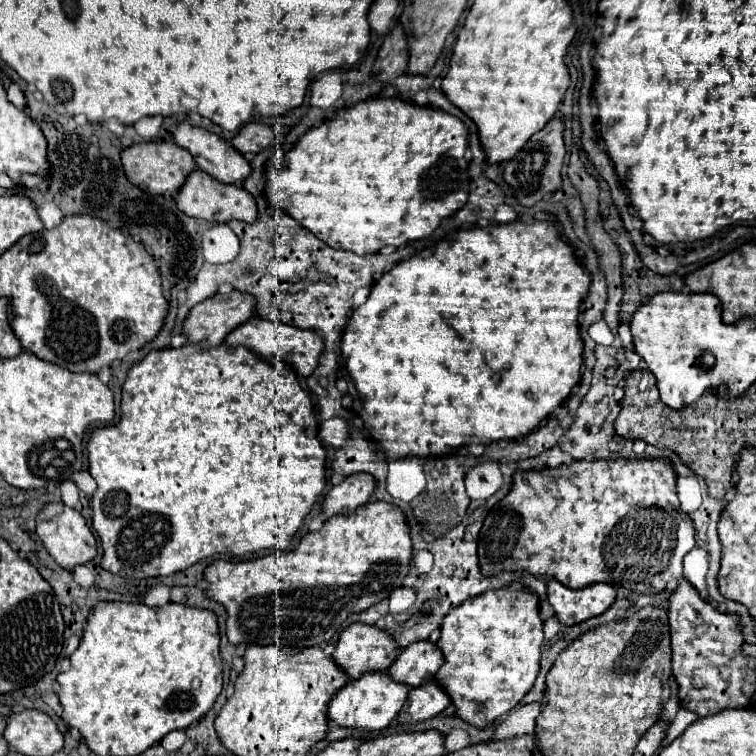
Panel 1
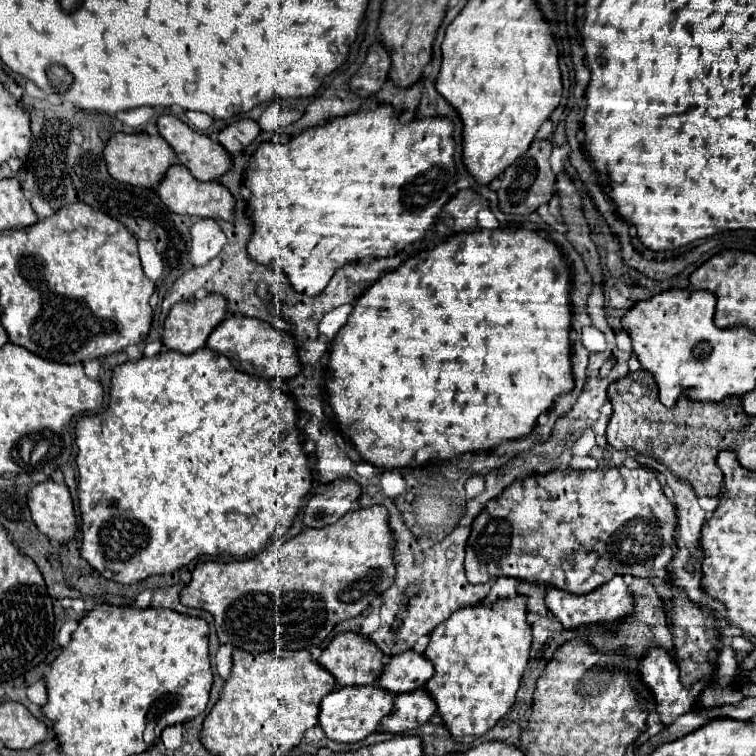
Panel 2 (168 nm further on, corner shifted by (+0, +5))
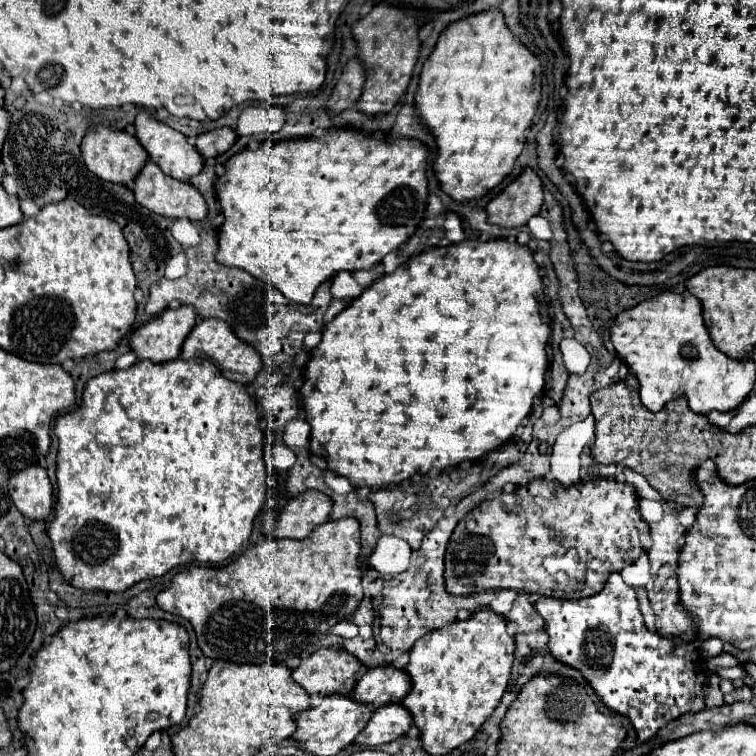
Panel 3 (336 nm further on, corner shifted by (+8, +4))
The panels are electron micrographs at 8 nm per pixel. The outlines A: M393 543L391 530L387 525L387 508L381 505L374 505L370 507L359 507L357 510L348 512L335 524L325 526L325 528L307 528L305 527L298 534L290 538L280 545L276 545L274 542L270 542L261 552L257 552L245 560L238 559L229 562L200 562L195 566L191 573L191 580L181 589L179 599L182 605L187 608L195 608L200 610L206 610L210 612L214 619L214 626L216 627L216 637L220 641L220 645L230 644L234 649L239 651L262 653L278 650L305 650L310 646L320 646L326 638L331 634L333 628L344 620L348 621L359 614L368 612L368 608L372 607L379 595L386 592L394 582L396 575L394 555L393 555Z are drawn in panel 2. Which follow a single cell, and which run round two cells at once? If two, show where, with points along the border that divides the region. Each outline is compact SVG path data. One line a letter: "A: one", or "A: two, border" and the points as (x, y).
A: one

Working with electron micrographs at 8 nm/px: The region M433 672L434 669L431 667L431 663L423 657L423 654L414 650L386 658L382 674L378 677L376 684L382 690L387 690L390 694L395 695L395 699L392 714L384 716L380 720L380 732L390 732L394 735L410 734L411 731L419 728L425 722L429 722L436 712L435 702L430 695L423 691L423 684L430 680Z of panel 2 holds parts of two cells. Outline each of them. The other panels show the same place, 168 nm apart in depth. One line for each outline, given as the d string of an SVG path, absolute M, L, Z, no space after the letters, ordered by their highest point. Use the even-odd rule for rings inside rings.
M414 650L386 658L377 686L392 695L415 692L423 689L434 669L423 654Z
M423 689L395 695L392 714L380 720L379 731L394 735L410 734L429 722L435 712L434 700Z

